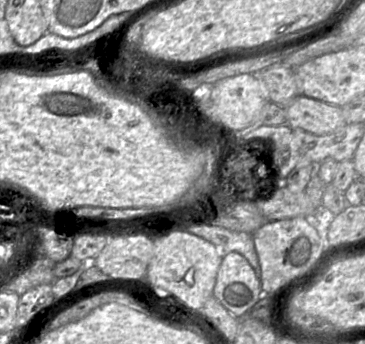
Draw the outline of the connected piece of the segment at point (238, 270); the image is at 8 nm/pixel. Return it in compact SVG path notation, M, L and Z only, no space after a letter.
M237 252L222 258L213 296L236 318L244 318L262 297L260 279L247 259Z

